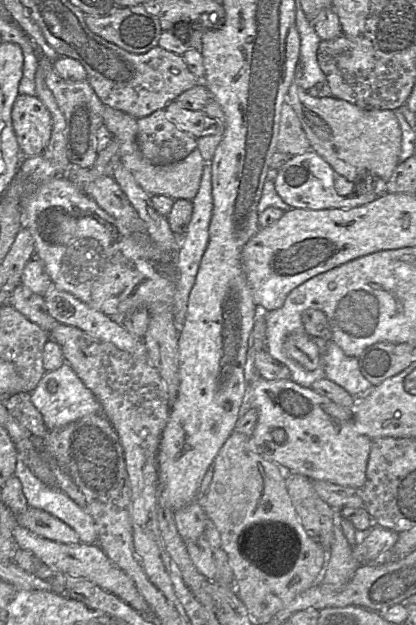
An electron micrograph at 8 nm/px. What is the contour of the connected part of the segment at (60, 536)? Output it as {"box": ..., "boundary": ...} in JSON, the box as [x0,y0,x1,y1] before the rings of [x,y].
{"box":[16,507,80,544],"boundary":[[[28,507],[16,517],[18,525],[27,528],[34,534],[63,544],[78,544],[80,538],[66,523],[41,509]]]}

